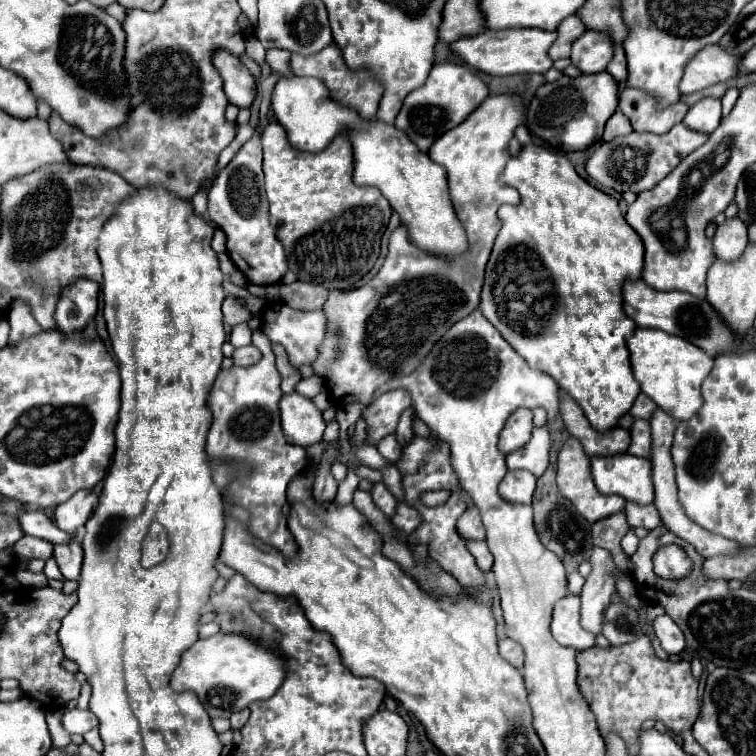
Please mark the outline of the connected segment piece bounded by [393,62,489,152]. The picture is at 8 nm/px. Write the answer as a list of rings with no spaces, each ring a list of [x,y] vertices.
[[[445,62],[435,66],[425,84],[405,98],[403,108],[393,124],[397,130],[403,130],[419,146],[421,152],[427,152],[433,140],[437,140],[445,130],[461,124],[461,120],[465,120],[465,116],[469,116],[469,112],[473,112],[473,108],[477,108],[487,96],[489,90],[477,74],[461,64]]]

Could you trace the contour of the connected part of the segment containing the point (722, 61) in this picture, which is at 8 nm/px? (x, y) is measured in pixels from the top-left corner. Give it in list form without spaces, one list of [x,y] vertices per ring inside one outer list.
[[[719,46],[703,48],[685,68],[685,76],[679,84],[681,94],[693,94],[715,86],[719,82],[729,82],[739,72],[739,58],[745,54],[733,54]]]

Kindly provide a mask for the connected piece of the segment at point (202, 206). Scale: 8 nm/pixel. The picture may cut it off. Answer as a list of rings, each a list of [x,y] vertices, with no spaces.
[[[199,190],[193,198],[191,198],[191,204],[193,204],[193,210],[197,216],[205,218],[207,216],[207,192]]]

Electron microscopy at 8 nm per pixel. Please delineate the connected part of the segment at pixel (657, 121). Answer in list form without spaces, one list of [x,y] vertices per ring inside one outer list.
[[[625,88],[619,94],[619,108],[621,112],[625,112],[625,116],[629,116],[633,130],[653,134],[669,132],[669,128],[681,122],[685,112],[689,110],[689,106],[683,102],[657,108],[657,98],[639,88]]]

